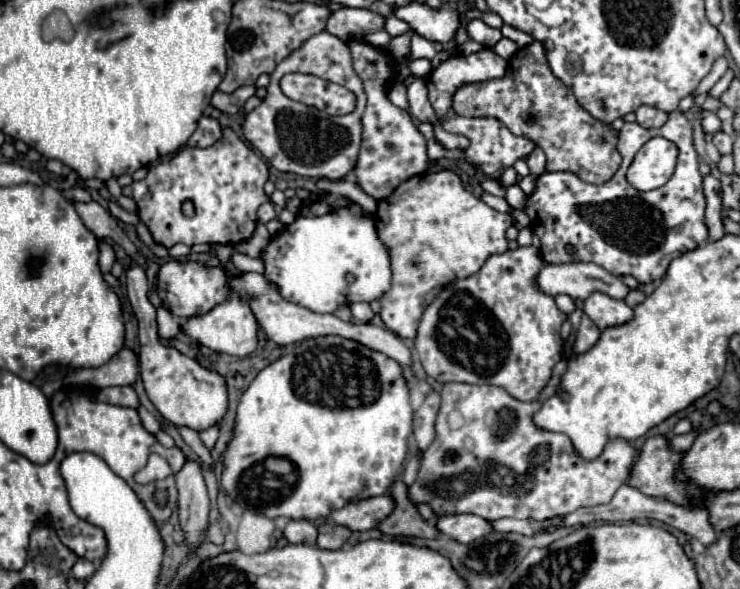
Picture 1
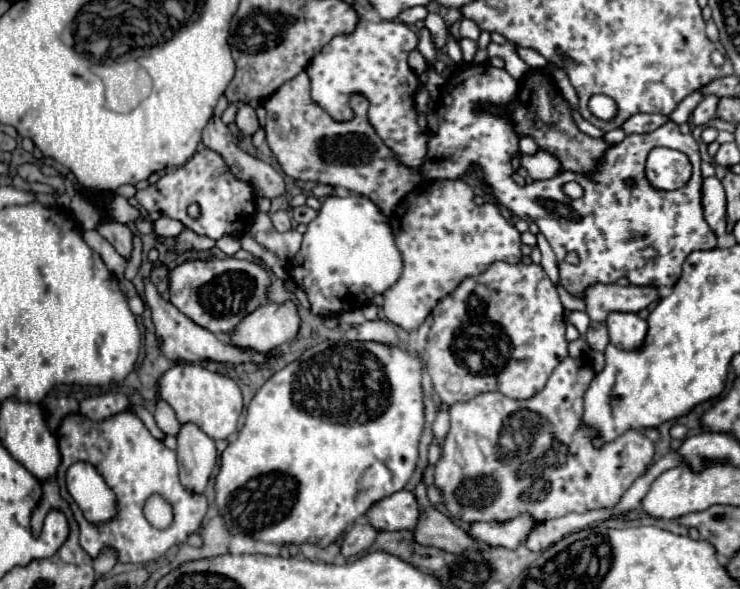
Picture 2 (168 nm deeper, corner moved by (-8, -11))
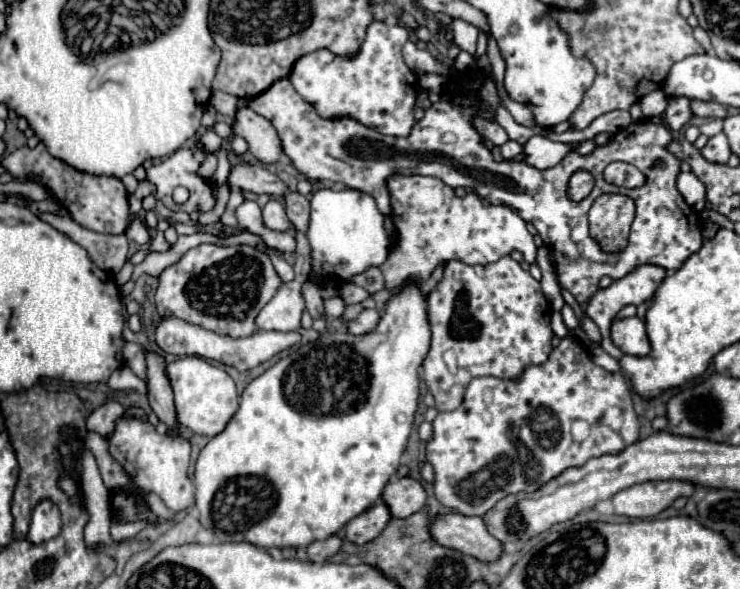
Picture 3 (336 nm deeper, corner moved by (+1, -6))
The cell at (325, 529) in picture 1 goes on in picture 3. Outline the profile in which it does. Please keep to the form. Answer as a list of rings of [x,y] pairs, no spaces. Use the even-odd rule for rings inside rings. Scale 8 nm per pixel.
[[[374,503],[368,511],[354,517],[350,521],[350,527],[346,525],[346,541],[364,545],[370,539],[376,539],[388,521],[390,521],[388,507],[384,503]]]

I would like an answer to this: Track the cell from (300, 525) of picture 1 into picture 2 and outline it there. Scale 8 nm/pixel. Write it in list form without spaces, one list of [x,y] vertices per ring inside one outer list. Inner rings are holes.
[[[301,544],[301,552],[311,562],[331,564],[331,562],[335,562],[335,558],[339,554],[339,544],[329,544],[327,548],[317,548],[313,544]]]

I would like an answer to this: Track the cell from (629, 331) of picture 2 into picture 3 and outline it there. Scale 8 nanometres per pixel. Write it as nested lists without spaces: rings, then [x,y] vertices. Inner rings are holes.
[[[626,317],[626,319],[614,319],[610,327],[610,337],[614,345],[624,355],[648,355],[650,343],[644,329],[644,321],[640,317]]]

